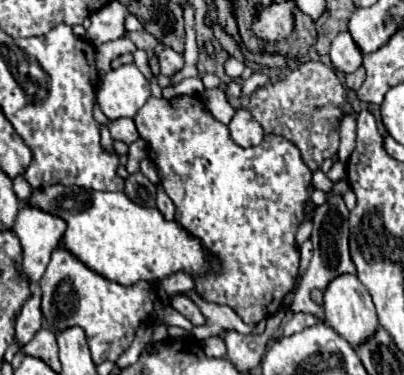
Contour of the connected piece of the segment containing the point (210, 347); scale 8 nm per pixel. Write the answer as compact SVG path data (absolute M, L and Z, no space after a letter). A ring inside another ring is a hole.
M211 336L211 338L207 338L207 340L203 342L203 350L207 352L207 356L215 356L215 358L227 354L227 348L225 348L225 342L223 342L221 336Z

